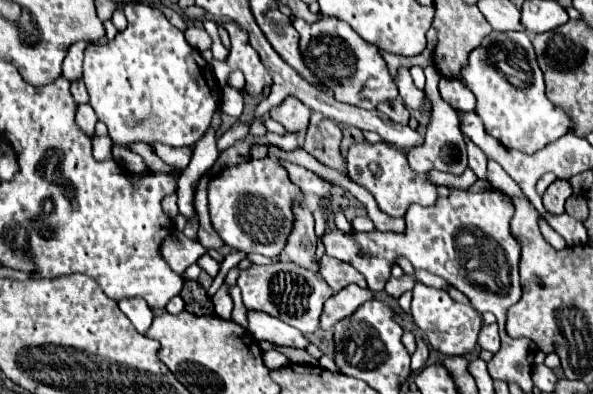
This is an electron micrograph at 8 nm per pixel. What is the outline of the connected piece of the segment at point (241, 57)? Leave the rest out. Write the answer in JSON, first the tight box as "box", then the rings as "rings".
{"box":[210,22,272,96],"rings":[[[228,22],[228,24],[222,24],[228,34],[230,34],[230,54],[226,60],[212,60],[210,66],[212,66],[212,72],[222,86],[228,84],[228,74],[234,72],[234,70],[240,70],[246,78],[246,86],[244,86],[244,92],[250,94],[250,96],[260,96],[262,94],[262,88],[264,86],[270,86],[272,80],[270,80],[270,74],[266,72],[264,64],[260,62],[260,56],[258,52],[250,46],[248,42],[248,34],[246,30],[238,28],[236,24]]]}

